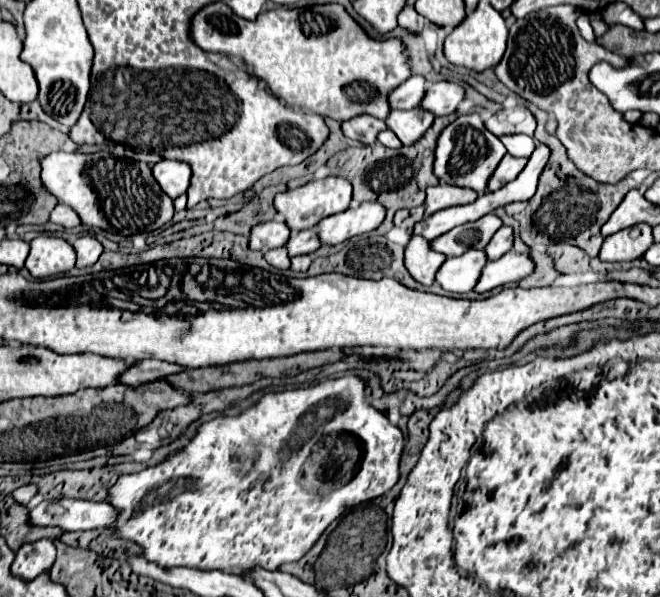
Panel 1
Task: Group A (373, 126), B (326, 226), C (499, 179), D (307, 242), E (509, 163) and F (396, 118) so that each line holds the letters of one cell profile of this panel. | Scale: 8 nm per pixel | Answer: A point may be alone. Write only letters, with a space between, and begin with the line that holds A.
A
B
C E
D
F

